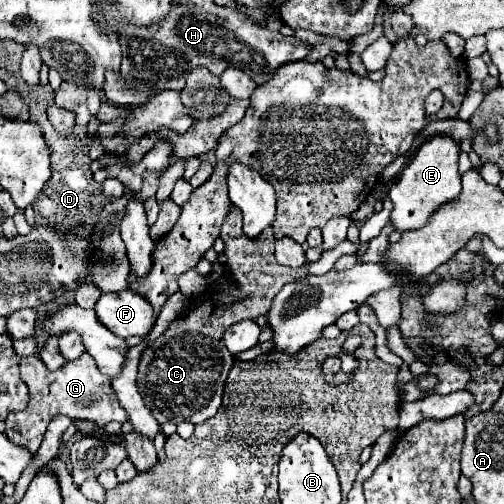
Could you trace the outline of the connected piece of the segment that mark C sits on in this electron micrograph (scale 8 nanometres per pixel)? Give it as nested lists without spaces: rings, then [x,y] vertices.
[[[236,205],[230,207],[230,213],[226,215],[226,221],[220,231],[220,239],[224,241],[224,255],[226,255],[226,271],[230,275],[230,285],[226,285],[220,291],[208,291],[198,297],[194,297],[194,305],[180,315],[176,321],[168,325],[168,329],[142,353],[140,359],[140,369],[138,369],[138,391],[150,409],[150,413],[158,419],[158,423],[168,423],[172,421],[174,425],[188,421],[192,425],[200,425],[206,419],[214,417],[222,403],[222,391],[224,383],[228,377],[228,371],[234,363],[232,353],[228,353],[224,345],[224,331],[238,321],[244,319],[258,319],[260,315],[268,315],[274,297],[278,295],[280,287],[294,283],[298,279],[308,277],[308,261],[302,267],[284,267],[274,259],[274,231],[272,227],[264,229],[256,239],[250,239],[242,231],[242,215]]]

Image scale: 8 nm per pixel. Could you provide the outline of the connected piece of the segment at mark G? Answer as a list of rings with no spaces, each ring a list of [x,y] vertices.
[[[82,353],[78,359],[68,361],[64,367],[60,367],[56,371],[48,371],[44,367],[44,363],[40,363],[38,357],[22,357],[20,377],[28,385],[30,401],[28,401],[26,409],[8,415],[4,433],[14,443],[28,447],[32,453],[36,453],[40,449],[46,427],[56,415],[66,415],[72,419],[88,419],[100,427],[104,427],[110,421],[124,423],[128,419],[126,411],[120,407],[120,403],[110,387],[110,379],[98,369],[96,361],[88,353]]]

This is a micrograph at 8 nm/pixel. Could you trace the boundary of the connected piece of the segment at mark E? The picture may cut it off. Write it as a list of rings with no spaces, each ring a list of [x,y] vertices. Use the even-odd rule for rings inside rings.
[[[434,135],[406,163],[400,177],[398,179],[394,177],[388,197],[394,203],[392,223],[396,231],[404,233],[404,231],[422,227],[432,211],[436,211],[440,205],[460,195],[462,185],[460,185],[460,173],[458,173],[458,153],[460,153],[460,147],[454,139],[450,139],[448,135]]]

